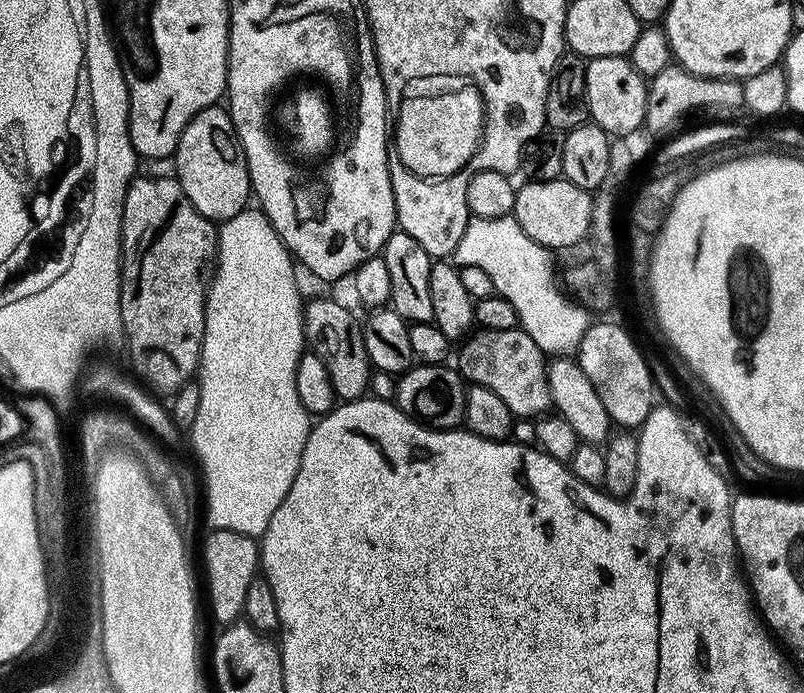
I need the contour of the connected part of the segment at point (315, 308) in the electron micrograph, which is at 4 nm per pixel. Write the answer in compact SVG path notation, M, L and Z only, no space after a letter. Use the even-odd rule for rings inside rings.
M311 300L304 306L304 339L307 347L322 362L330 374L337 397L341 401L359 400L369 391L370 363L363 342L361 325L336 300Z

